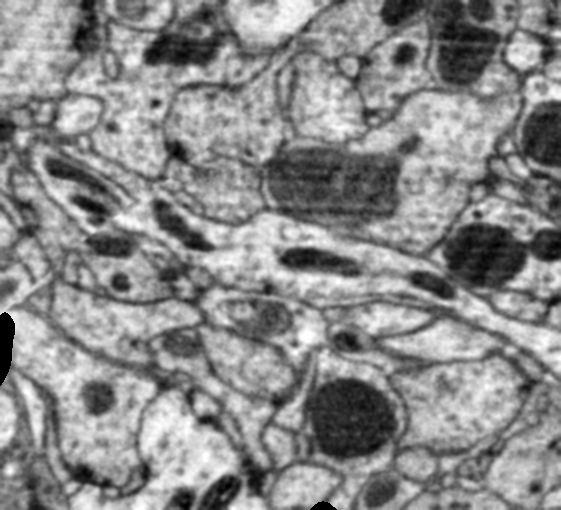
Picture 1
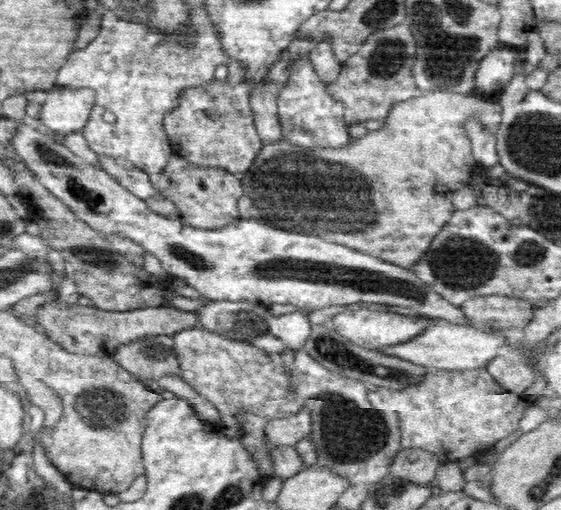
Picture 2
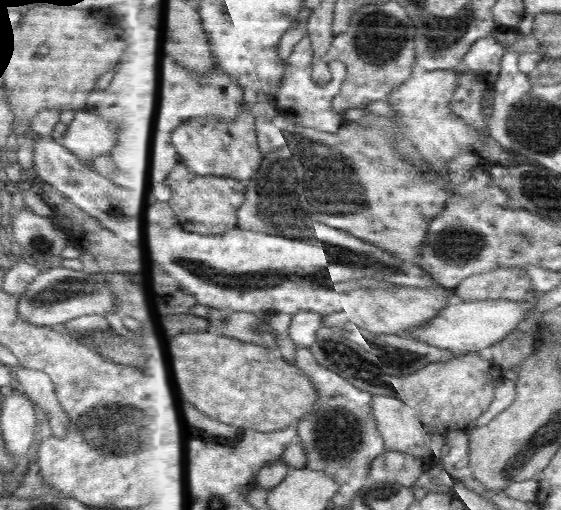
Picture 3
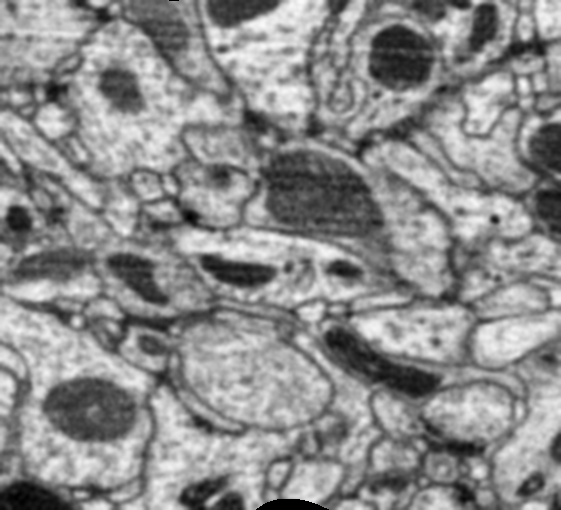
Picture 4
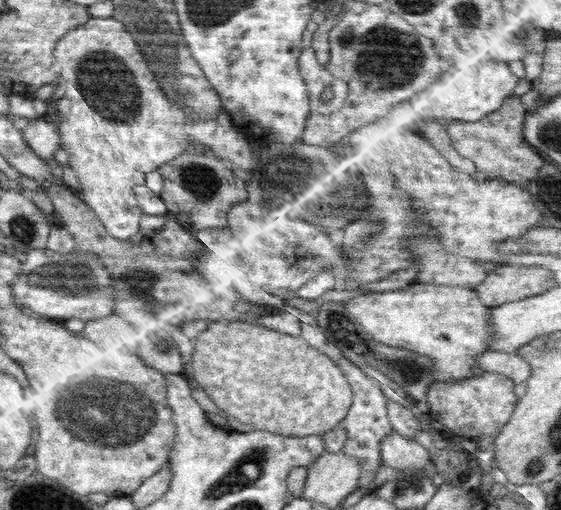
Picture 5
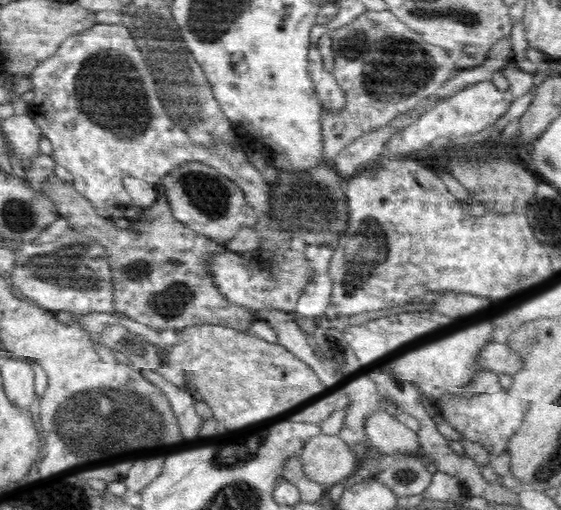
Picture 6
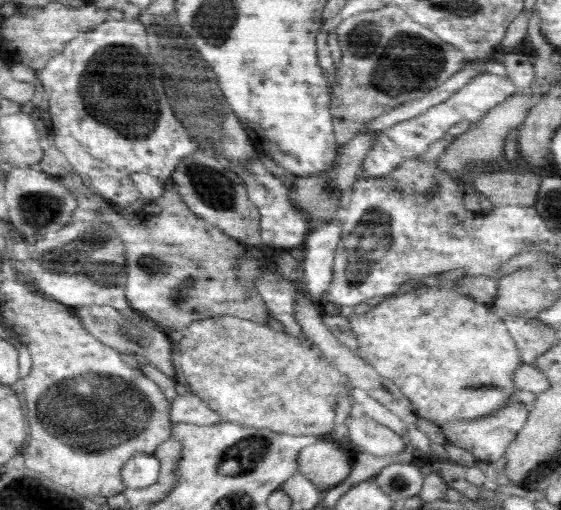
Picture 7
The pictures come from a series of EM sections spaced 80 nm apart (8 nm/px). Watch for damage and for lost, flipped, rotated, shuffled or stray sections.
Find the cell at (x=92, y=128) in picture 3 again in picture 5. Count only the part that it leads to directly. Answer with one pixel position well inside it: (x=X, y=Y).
(x=42, y=136)

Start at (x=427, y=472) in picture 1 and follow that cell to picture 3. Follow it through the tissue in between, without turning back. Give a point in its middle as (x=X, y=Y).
(x=399, y=467)

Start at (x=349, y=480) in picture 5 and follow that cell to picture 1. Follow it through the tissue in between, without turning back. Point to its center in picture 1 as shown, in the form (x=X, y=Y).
(x=302, y=485)

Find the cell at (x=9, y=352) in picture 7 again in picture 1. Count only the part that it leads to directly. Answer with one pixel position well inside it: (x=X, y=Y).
(x=1, y=422)

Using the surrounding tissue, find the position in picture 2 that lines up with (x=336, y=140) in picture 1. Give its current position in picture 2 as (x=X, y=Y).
(x=316, y=149)

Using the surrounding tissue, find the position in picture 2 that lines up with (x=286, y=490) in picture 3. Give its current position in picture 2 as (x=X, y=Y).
(x=302, y=483)

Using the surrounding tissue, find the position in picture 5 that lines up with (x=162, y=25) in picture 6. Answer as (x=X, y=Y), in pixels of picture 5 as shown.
(x=157, y=19)

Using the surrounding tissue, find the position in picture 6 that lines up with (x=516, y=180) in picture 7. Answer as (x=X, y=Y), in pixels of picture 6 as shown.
(x=508, y=187)

